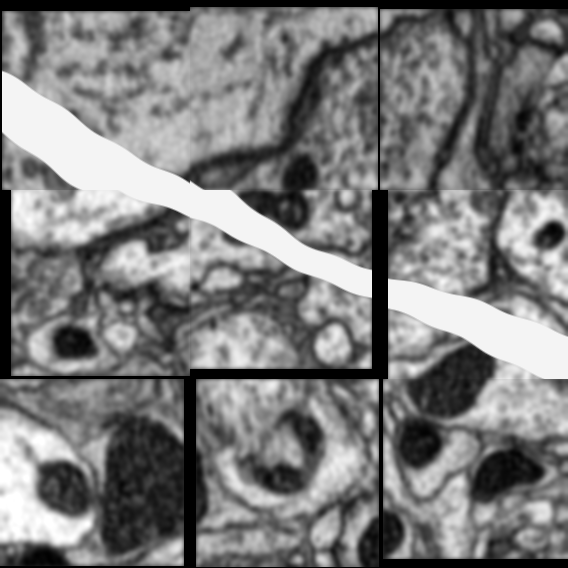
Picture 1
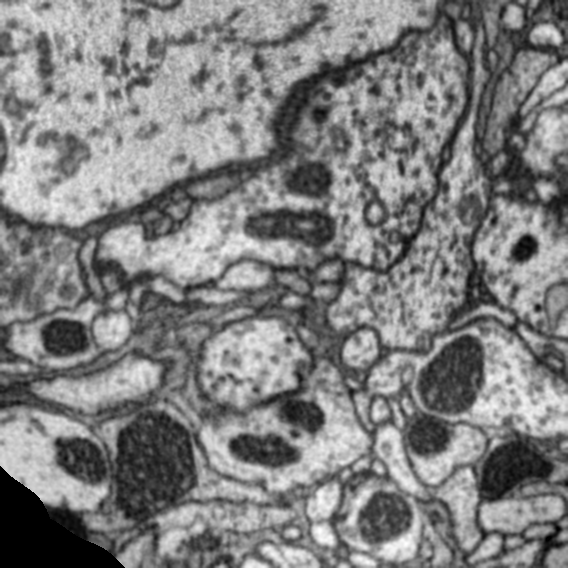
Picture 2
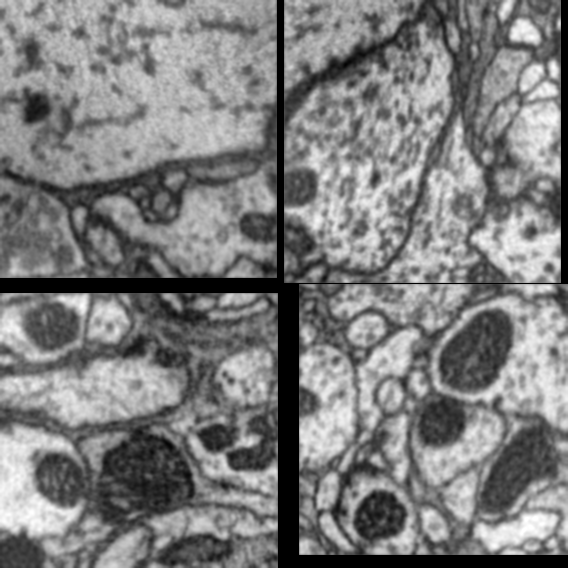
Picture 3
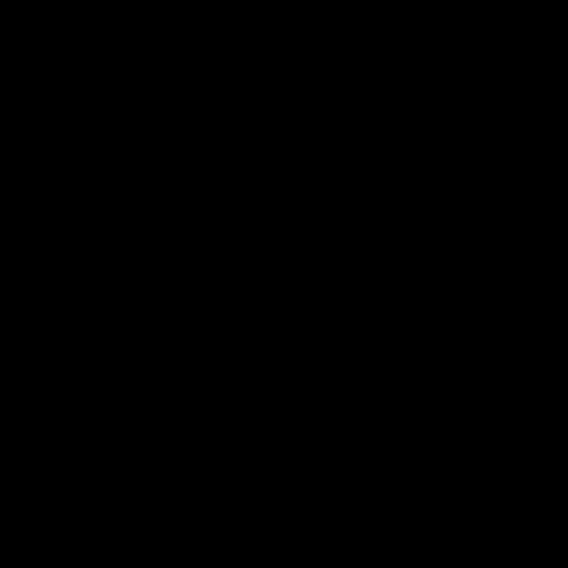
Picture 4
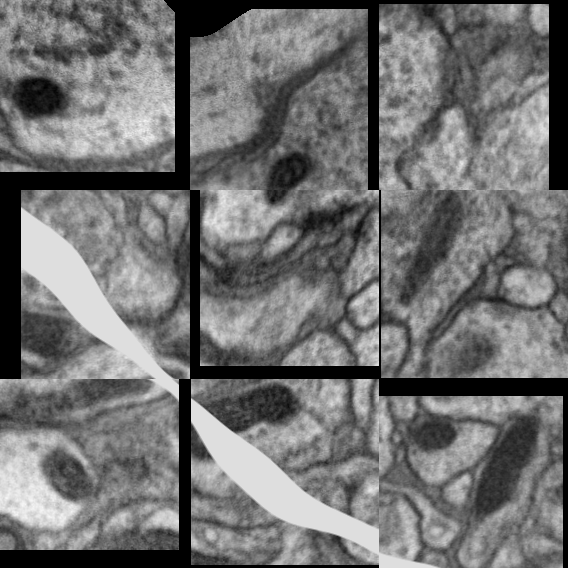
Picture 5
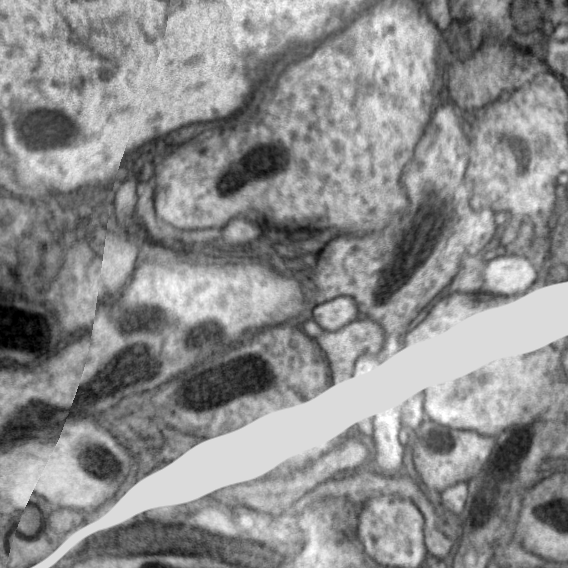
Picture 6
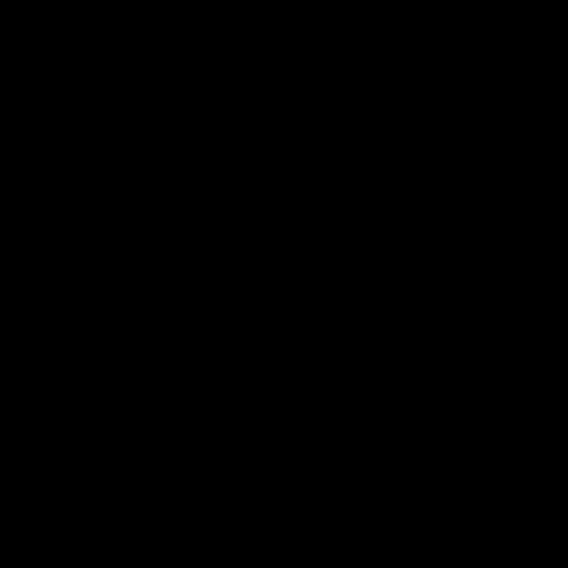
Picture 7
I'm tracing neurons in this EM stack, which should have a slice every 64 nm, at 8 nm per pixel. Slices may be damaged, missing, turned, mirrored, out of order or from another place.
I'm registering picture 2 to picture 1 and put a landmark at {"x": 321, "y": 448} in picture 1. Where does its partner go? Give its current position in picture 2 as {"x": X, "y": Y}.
{"x": 325, "y": 429}

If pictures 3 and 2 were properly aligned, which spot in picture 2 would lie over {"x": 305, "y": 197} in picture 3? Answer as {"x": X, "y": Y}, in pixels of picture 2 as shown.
{"x": 314, "y": 185}

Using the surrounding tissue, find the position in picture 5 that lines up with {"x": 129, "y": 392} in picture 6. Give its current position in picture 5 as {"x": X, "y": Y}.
{"x": 111, "y": 406}

